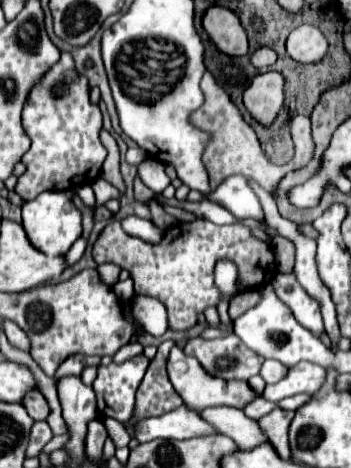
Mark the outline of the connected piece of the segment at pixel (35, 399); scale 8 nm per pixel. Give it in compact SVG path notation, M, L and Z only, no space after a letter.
M32 388L24 400L22 400L22 406L26 408L26 412L30 414L32 420L46 420L48 414L50 414L50 408L48 408L48 402L46 398L40 394L40 390Z

